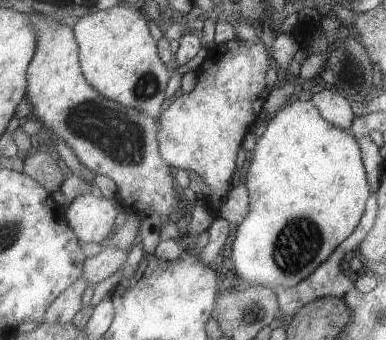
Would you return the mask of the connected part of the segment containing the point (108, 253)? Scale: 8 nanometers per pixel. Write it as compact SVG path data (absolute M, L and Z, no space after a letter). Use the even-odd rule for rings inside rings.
M105 245L103 250L98 255L93 255L87 258L85 264L84 277L88 285L97 285L104 281L107 277L114 275L128 259L128 252L120 251L118 247L112 249L110 246ZM95 257L97 260L93 260Z

